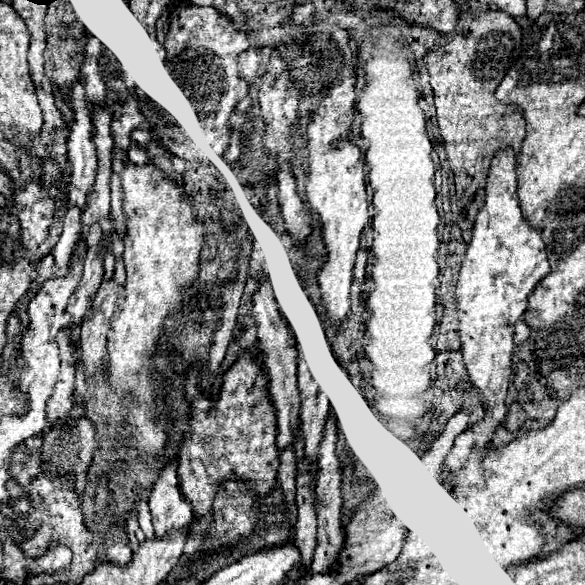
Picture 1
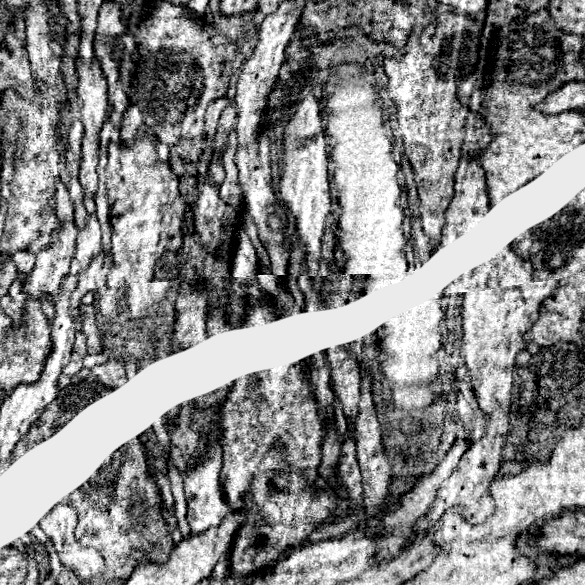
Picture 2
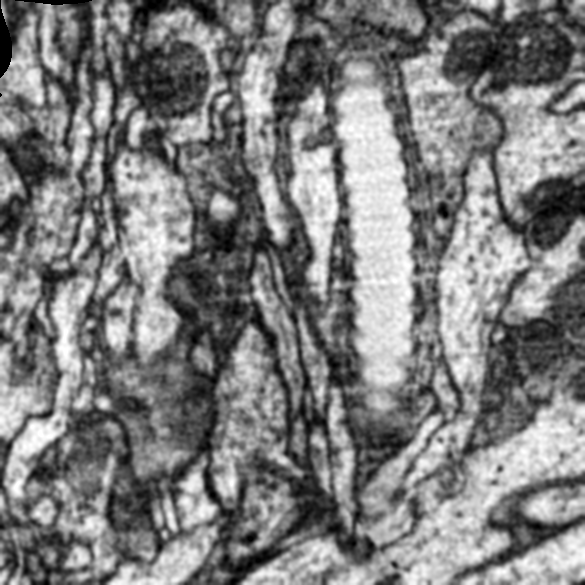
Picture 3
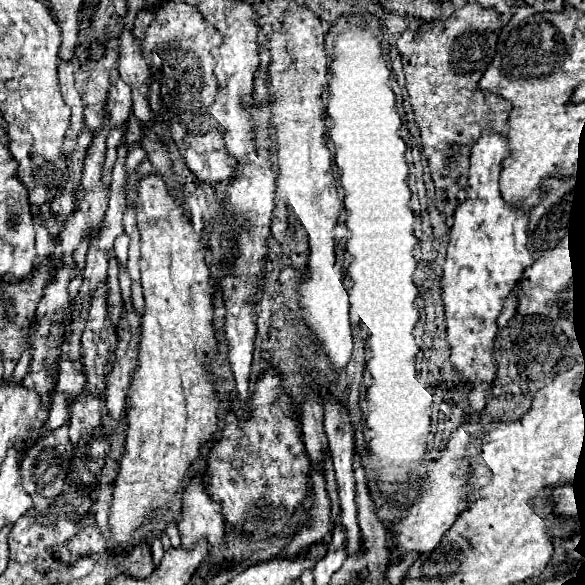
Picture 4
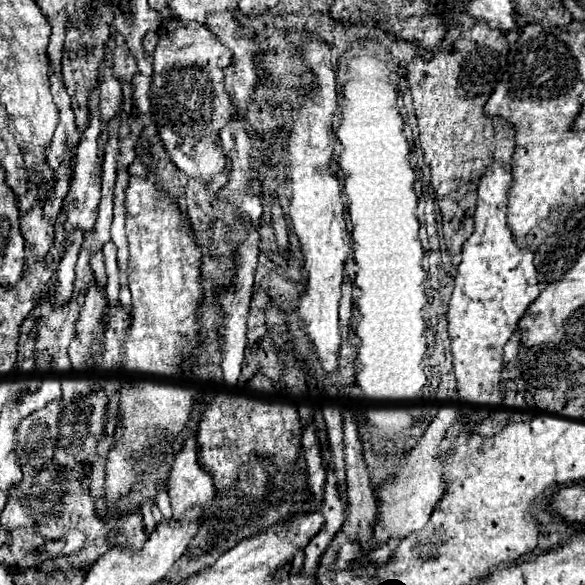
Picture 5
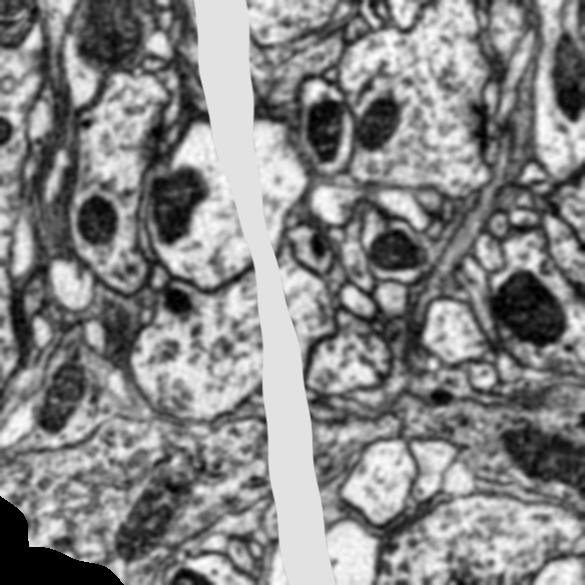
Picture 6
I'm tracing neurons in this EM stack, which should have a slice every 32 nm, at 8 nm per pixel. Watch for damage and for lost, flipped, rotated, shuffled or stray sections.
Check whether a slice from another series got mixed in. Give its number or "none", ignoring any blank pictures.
6

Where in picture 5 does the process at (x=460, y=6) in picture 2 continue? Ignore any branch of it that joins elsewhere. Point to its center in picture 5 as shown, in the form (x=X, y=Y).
(x=498, y=11)

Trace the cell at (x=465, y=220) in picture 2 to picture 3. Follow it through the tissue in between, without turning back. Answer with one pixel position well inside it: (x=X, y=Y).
(x=476, y=272)

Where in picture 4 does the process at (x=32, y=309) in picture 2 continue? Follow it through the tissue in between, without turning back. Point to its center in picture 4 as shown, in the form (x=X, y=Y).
(x=10, y=412)

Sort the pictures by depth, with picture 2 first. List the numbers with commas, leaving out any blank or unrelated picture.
2, 3, 1, 5, 4

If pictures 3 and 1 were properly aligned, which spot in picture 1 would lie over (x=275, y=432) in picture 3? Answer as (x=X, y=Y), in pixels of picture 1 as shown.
(x=263, y=458)

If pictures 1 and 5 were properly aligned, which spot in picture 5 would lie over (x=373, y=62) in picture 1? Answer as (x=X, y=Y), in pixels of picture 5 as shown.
(x=353, y=86)

